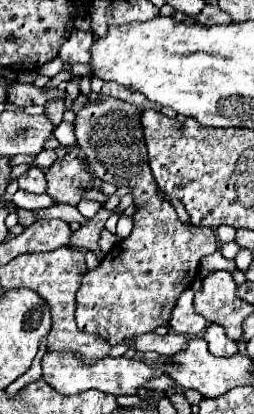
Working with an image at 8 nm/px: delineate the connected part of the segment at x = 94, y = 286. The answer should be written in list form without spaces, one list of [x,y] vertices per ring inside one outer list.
[[[101,95],[99,101],[83,107],[75,119],[77,145],[81,149],[85,163],[93,171],[93,175],[99,177],[101,181],[105,179],[103,175],[119,175],[121,183],[125,183],[131,189],[131,195],[135,199],[133,203],[137,207],[135,215],[133,215],[131,235],[127,239],[119,241],[113,247],[113,251],[109,255],[105,255],[105,259],[97,265],[97,269],[91,269],[85,273],[81,289],[77,291],[77,313],[75,313],[77,327],[81,331],[95,333],[95,335],[109,339],[111,345],[119,345],[121,341],[135,339],[137,335],[143,335],[143,333],[151,333],[157,325],[169,327],[177,299],[185,289],[189,289],[193,277],[197,275],[199,261],[205,255],[211,255],[217,251],[217,237],[215,237],[213,229],[183,225],[177,219],[173,205],[167,199],[159,197],[159,189],[153,179],[147,158],[147,147],[143,141],[139,113],[141,113],[141,109],[127,101]]]

